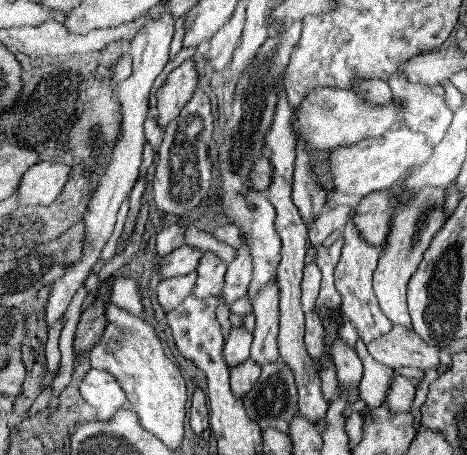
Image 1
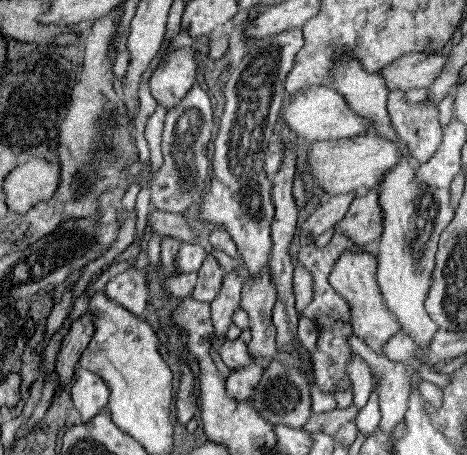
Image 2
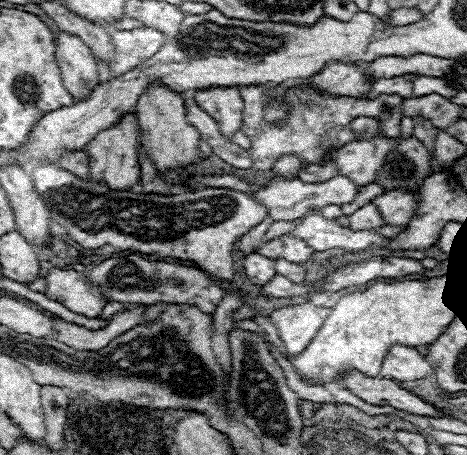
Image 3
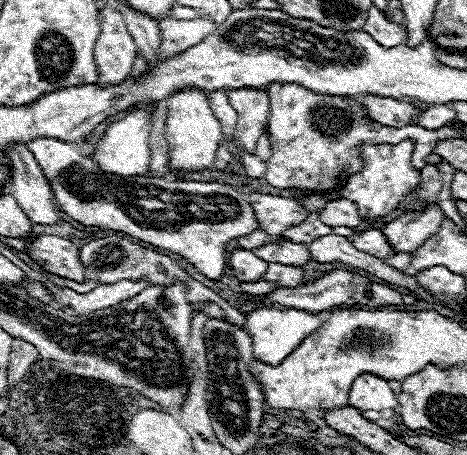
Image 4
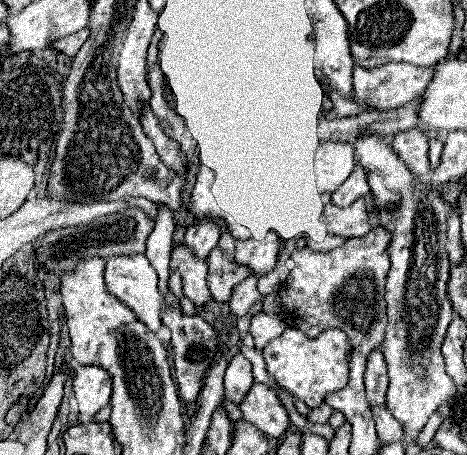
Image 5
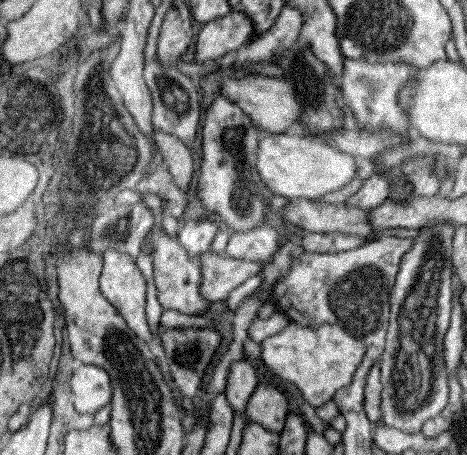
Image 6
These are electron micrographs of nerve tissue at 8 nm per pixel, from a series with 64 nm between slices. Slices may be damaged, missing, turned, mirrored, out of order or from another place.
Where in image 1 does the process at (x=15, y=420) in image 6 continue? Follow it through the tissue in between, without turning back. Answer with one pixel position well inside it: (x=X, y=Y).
(x=9, y=383)

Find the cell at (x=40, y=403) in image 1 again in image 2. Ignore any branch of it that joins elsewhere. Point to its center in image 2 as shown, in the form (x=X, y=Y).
(x=8, y=430)

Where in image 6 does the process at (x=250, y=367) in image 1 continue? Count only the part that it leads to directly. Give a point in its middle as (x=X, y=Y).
(x=268, y=407)

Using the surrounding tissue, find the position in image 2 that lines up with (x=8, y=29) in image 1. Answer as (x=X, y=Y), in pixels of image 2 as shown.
(x=3, y=9)

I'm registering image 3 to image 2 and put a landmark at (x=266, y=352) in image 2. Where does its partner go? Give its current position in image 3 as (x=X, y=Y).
(x=357, y=190)

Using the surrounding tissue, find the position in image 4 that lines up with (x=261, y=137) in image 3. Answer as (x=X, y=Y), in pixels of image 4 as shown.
(x=280, y=150)

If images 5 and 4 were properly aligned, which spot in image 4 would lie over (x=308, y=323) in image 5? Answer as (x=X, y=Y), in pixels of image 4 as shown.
(x=341, y=174)

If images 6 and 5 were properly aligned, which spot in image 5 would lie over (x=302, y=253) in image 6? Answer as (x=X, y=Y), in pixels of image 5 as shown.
(x=298, y=252)

